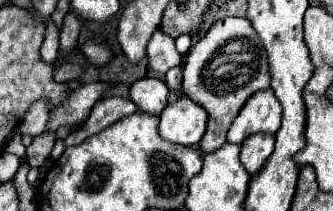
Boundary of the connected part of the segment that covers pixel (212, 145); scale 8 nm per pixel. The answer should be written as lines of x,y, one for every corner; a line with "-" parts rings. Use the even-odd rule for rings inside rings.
225,17
211,25
211,29
193,45
187,63
183,67
183,91
185,95
199,103
207,115
209,125
201,139
201,149
205,153
219,149
225,143
225,135
247,103
257,91
271,87
271,75
267,69
267,55
261,39
253,31
251,23
245,17

